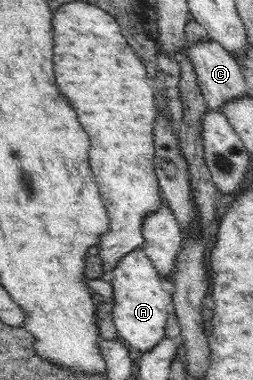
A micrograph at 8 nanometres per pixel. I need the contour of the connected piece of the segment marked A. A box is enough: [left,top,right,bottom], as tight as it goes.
[108,248,174,352]

